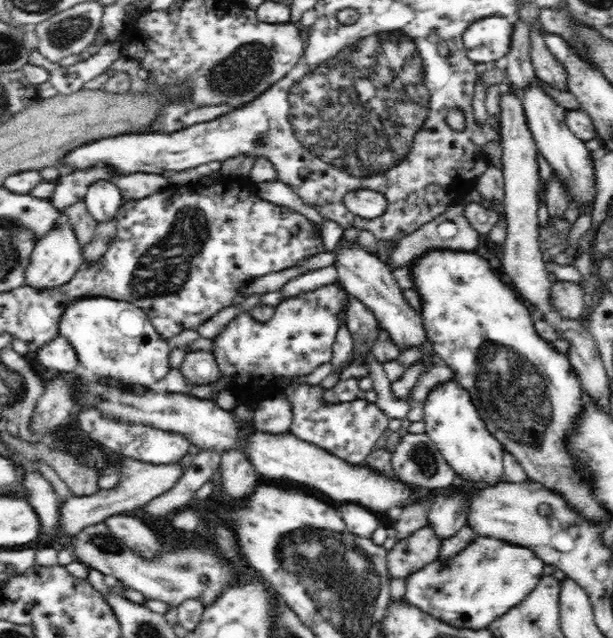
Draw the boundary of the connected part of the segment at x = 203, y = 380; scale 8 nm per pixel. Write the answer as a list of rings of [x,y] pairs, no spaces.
[[[196,350],[185,353],[180,372],[190,384],[210,384],[220,377],[220,366],[212,351]]]

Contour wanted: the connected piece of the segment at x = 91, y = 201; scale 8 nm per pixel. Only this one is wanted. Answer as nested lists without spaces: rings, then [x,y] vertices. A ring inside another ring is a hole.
[[[98,180],[90,184],[84,197],[87,210],[100,222],[110,222],[117,218],[122,203],[122,194],[114,181]]]

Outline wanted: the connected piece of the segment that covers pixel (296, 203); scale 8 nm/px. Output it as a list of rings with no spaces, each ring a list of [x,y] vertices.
[[[278,179],[276,181],[260,182],[260,184],[255,184],[253,188],[263,200],[302,214],[314,225],[314,229],[320,230],[321,225],[325,222],[316,208],[311,208],[308,204],[305,204],[284,182]]]

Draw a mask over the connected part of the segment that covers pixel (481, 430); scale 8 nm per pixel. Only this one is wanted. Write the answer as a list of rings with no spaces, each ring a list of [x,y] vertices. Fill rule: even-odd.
[[[454,378],[436,385],[424,403],[424,424],[427,435],[436,443],[448,466],[464,479],[482,481],[489,485],[504,481],[503,445],[487,430],[468,390]]]

